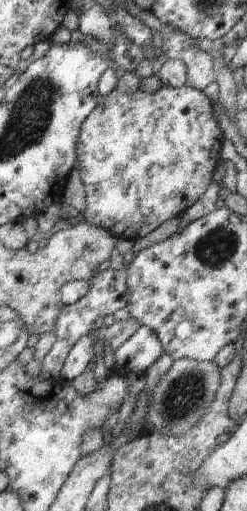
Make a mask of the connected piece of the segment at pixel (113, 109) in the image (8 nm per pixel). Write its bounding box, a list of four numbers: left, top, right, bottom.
[76,84,223,242]

